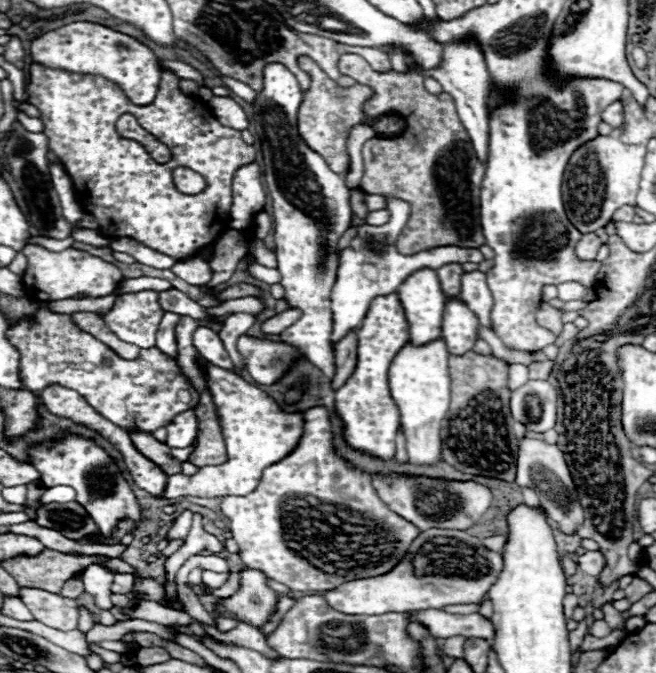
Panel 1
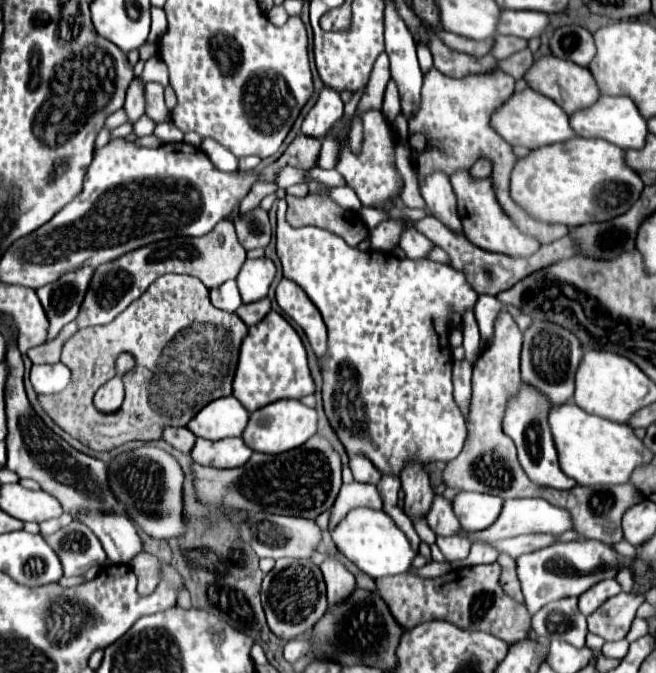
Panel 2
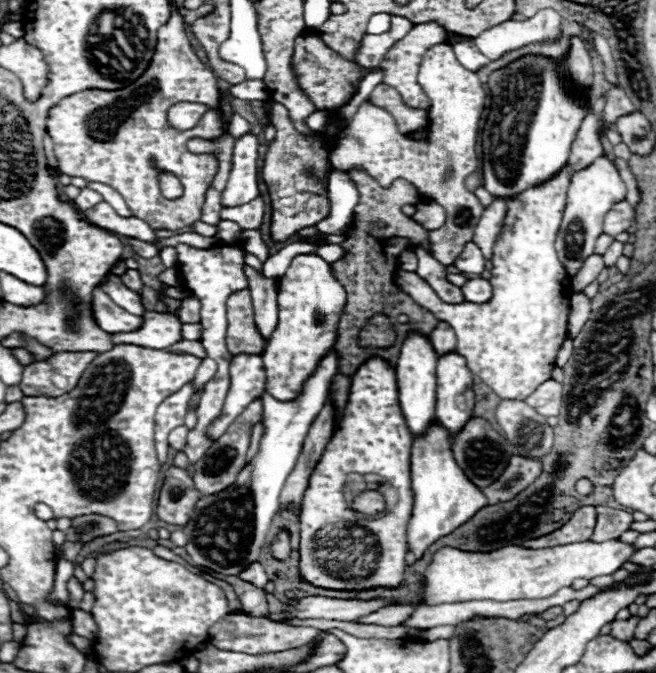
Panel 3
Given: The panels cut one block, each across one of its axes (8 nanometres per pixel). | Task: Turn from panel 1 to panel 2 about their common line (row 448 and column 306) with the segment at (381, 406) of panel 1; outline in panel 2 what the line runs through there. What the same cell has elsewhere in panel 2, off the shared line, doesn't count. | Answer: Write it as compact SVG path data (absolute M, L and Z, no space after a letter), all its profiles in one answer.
M268 312L258 326L248 330L240 346L238 368L232 386L232 394L244 404L248 412L254 412L280 398L302 398L314 392L314 380L308 370L302 340L278 312Z

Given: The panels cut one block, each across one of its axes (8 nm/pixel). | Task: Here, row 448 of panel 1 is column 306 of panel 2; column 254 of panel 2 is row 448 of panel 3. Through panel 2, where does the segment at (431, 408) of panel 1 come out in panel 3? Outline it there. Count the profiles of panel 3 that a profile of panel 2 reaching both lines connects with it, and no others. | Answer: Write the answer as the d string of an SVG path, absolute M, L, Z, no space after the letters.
M438 420L428 426L424 436L412 440L410 480L414 492L414 508L408 522L408 546L416 558L420 558L436 538L456 530L456 526L464 524L468 518L472 518L472 514L476 514L476 510L486 504L486 496L480 492L480 488L472 486L472 482L464 478L460 466L456 466L450 434L444 426L438 424Z

